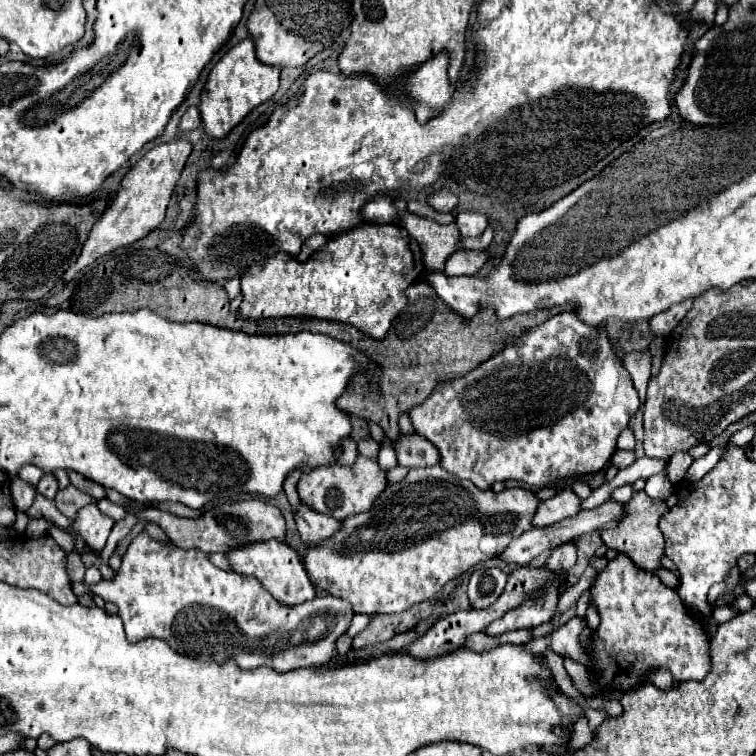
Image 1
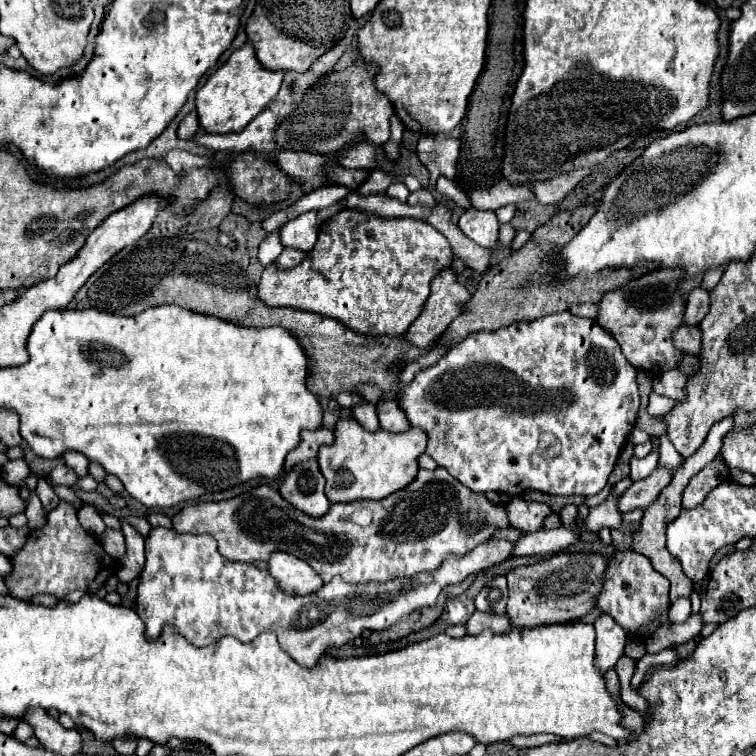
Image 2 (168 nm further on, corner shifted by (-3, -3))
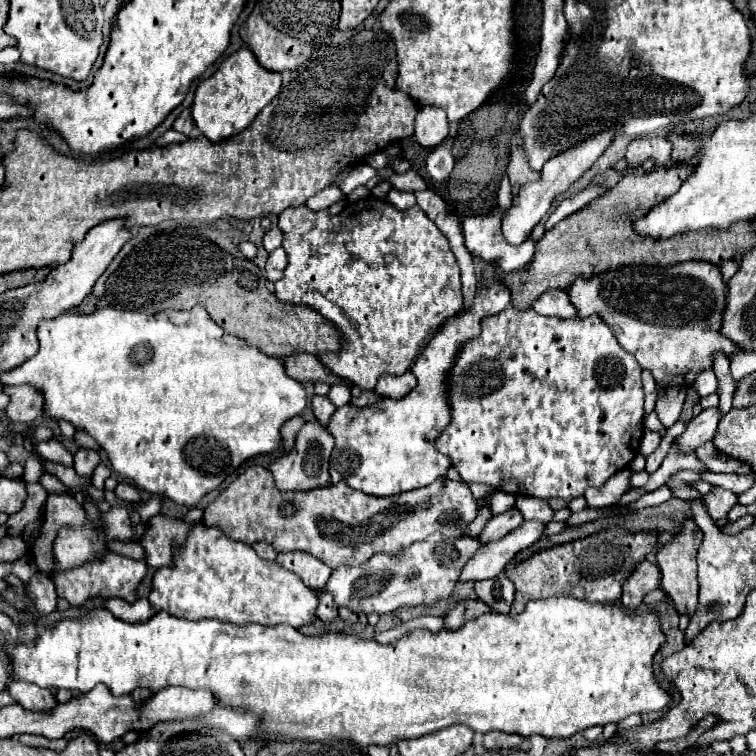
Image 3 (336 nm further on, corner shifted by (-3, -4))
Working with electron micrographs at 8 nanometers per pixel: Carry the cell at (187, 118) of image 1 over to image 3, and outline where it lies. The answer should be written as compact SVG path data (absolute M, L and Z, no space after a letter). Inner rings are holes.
M184 108L182 112L180 112L180 116L176 118L176 122L174 122L174 126L172 126L176 132L180 132L180 134L186 134L186 136L192 136L192 134L196 134L196 124L194 124L194 120L192 120L192 114L190 114L190 110L188 108Z

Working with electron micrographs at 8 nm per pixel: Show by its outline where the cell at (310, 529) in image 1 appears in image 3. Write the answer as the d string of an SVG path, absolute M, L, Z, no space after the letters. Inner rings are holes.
M308 422L296 436L296 446L292 452L286 452L280 460L270 466L274 474L274 482L282 492L310 492L316 488L324 488L330 482L328 460L332 454L332 436L320 422Z

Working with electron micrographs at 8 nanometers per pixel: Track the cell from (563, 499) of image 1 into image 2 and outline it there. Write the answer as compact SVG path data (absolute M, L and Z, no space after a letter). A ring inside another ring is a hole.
M514 497L506 503L508 511L508 523L512 523L518 531L536 531L544 523L544 515L550 513L550 507L544 503L524 501L520 497Z

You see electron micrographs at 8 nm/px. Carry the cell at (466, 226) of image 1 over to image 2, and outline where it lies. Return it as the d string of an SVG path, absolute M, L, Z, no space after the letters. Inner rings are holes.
M468 209L460 217L460 229L468 239L472 239L476 245L480 245L488 251L496 251L500 247L498 219L496 219L494 211Z

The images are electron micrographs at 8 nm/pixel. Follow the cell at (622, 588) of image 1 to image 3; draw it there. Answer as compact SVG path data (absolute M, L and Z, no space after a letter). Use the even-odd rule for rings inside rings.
M646 560L640 562L622 584L622 608L634 612L642 604L644 596L660 586L660 580L662 574L656 564Z

